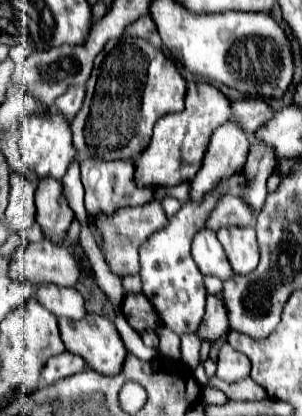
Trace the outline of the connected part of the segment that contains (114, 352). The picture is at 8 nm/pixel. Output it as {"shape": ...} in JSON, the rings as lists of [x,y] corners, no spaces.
{"shape":[[[90,313],[82,321],[58,319],[58,325],[60,325],[60,337],[62,337],[66,351],[80,355],[90,369],[94,369],[96,373],[106,375],[106,377],[112,377],[122,369],[124,359],[128,355],[128,349],[124,347],[124,341],[116,329],[116,325],[110,319],[96,315],[96,313]]]}

